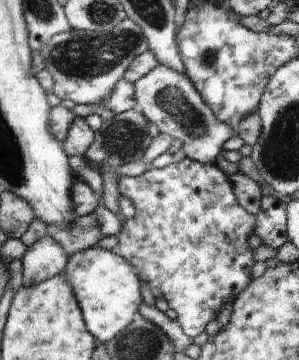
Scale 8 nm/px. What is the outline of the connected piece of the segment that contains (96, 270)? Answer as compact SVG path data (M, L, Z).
M95 246L69 257L63 274L72 284L80 306L85 306L84 322L89 322L89 330L97 334L98 342L105 344L112 341L132 325L139 313L143 296L136 270L127 260Z

